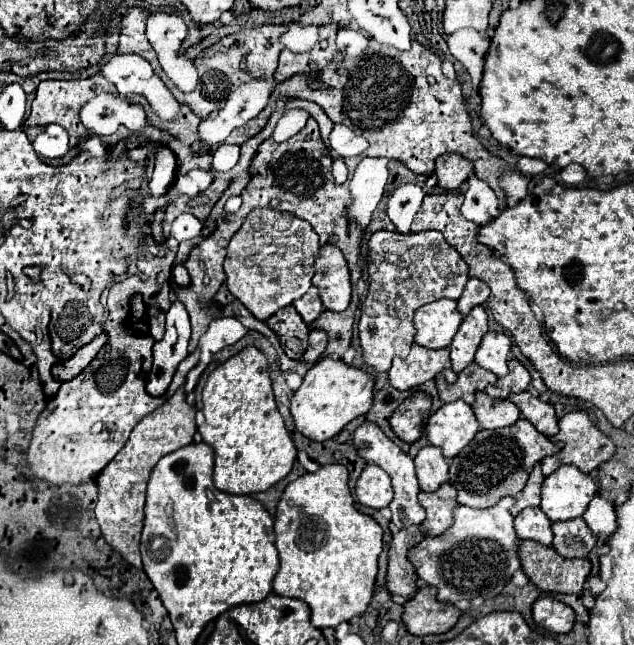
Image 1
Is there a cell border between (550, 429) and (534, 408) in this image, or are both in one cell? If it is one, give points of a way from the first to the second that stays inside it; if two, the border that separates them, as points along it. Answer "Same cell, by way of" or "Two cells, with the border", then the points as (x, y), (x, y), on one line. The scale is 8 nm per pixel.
Same cell, by way of (550, 412)

